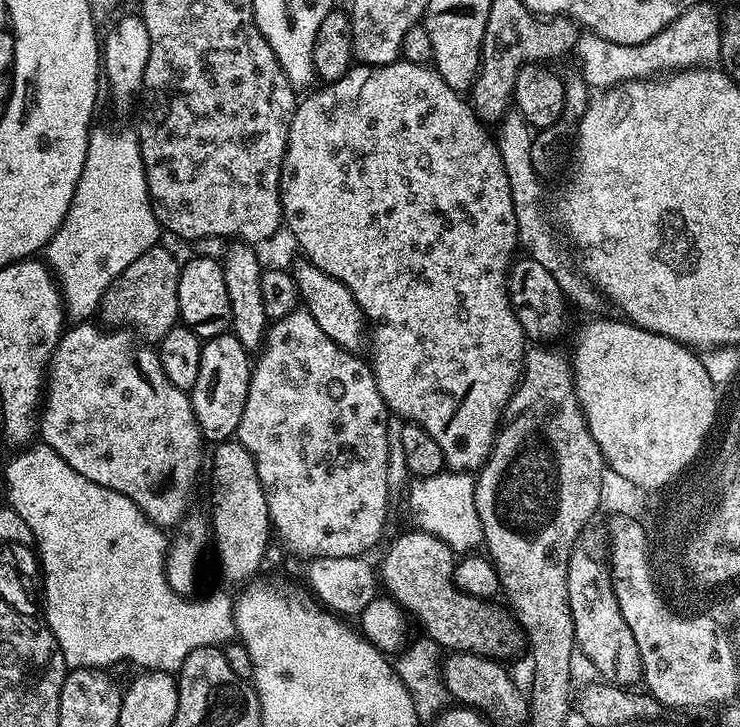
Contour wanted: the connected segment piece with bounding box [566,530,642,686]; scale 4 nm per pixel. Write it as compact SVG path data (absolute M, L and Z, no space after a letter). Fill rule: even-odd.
M585 530L572 547L570 566L566 574L568 605L574 622L576 648L601 672L605 681L617 686L632 686L641 679L638 642L630 634L630 626L622 618L622 610L612 585L612 570L609 564L610 544L600 532Z

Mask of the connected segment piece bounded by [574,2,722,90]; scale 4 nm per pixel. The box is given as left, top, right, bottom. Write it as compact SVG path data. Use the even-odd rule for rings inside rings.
M700 2L695 8L688 8L681 16L674 18L674 22L654 34L654 38L641 44L619 44L601 36L582 34L576 39L574 57L580 63L580 75L592 90L607 90L627 80L646 80L677 70L712 66L720 59L721 23L721 17L716 17L704 2Z

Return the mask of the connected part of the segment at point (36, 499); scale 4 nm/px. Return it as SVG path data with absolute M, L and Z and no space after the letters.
M43 442L25 447L17 452L20 453L4 468L4 480L8 483L7 503L24 519L26 526L30 526L32 537L36 539L38 564L42 569L42 616L48 619L45 620L46 627L54 634L54 638L62 650L65 665L69 669L108 670L111 664L120 664L123 660L129 660L132 664L141 664L139 667L144 670L175 673L194 650L224 646L231 636L233 639L237 635L233 597L223 596L222 593L216 592L213 596L202 597L201 600L187 600L187 595L175 592L168 581L166 571L166 557L170 540L164 537L167 535L161 529L148 522L142 514L142 510L138 510L138 506L134 506L134 502L130 502L130 498L126 498L106 486L98 486L98 482L90 482L90 478L82 478L82 474L78 474L78 470L74 470L74 466L70 466L53 448Z

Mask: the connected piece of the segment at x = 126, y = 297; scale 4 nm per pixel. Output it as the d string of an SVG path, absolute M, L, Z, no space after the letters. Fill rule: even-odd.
M157 246L146 250L142 258L134 258L126 270L106 290L102 305L102 316L108 320L125 320L125 325L131 326L141 337L149 341L158 342L171 329L177 327L180 320L180 307L178 306L178 282L180 281L181 261L176 261L176 256L168 248Z

